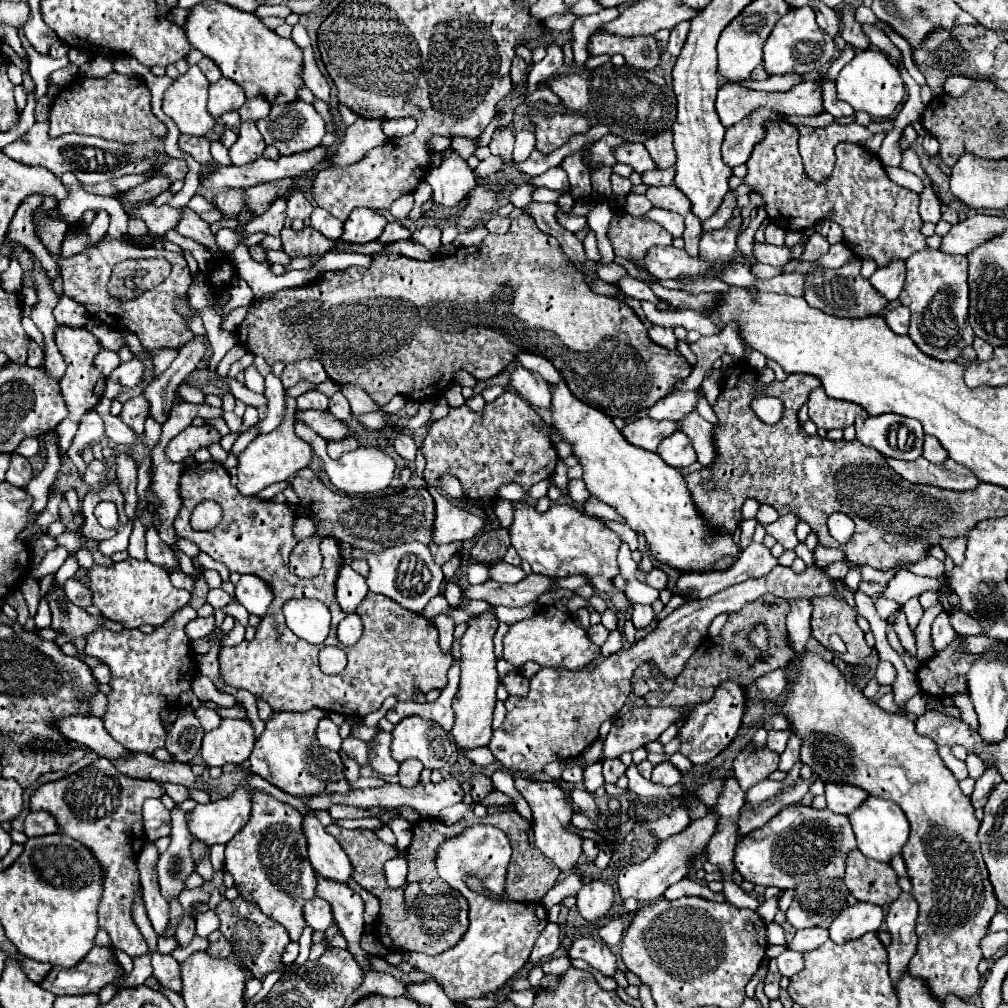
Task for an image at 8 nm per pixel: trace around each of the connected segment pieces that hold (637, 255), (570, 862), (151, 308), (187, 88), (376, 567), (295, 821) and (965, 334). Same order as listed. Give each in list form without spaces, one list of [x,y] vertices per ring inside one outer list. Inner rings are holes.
[[[613,216],[607,232],[615,256],[625,260],[633,260],[635,264],[645,268],[647,250],[653,246],[669,246],[673,236],[657,222],[649,218],[633,218],[633,216]]]
[[[513,776],[515,780],[515,788],[519,790],[519,794],[527,800],[527,804],[531,806],[533,812],[533,830],[535,830],[535,846],[563,872],[569,872],[575,868],[579,856],[581,856],[581,838],[573,832],[569,832],[565,826],[571,822],[573,810],[571,806],[565,802],[563,798],[563,790],[557,788],[553,782],[535,782],[523,776]]]
[[[107,234],[95,246],[87,246],[85,250],[81,250],[79,254],[75,254],[71,258],[63,258],[59,252],[57,264],[59,264],[61,276],[63,276],[63,294],[65,296],[83,304],[87,308],[89,316],[97,318],[99,322],[137,334],[143,348],[147,348],[147,350],[159,350],[159,348],[179,350],[181,346],[185,346],[187,342],[191,342],[195,338],[195,334],[187,326],[187,316],[179,314],[175,308],[175,300],[179,296],[185,296],[187,288],[193,282],[183,256],[177,256],[167,250],[157,250],[153,246],[139,246],[139,244],[133,244],[131,240],[115,240]],[[155,256],[167,258],[173,266],[169,278],[163,284],[159,284],[153,290],[143,292],[139,298],[129,300],[129,302],[117,302],[107,294],[107,280],[109,280],[111,270],[117,262],[127,260],[127,258],[155,258]]]
[[[197,66],[173,80],[163,96],[163,112],[177,124],[181,134],[205,136],[215,120],[207,112],[209,80]]]
[[[407,542],[395,548],[387,548],[387,552],[379,552],[379,554],[369,554],[369,552],[359,552],[357,548],[353,548],[353,558],[361,558],[365,556],[369,560],[371,566],[371,574],[367,576],[367,588],[373,594],[383,594],[391,600],[395,600],[397,604],[401,604],[403,608],[421,614],[421,610],[425,608],[425,604],[439,594],[439,586],[443,582],[443,570],[441,566],[437,566],[433,562],[433,556],[429,552],[429,548],[425,544],[419,542]],[[407,558],[407,570],[403,570],[403,560]]]
[[[253,790],[253,808],[251,808],[251,818],[243,826],[241,832],[237,832],[235,838],[227,842],[225,850],[225,870],[235,878],[235,888],[245,900],[251,900],[259,904],[259,908],[273,920],[277,920],[287,932],[293,942],[299,940],[303,928],[307,926],[301,914],[303,902],[307,898],[315,896],[315,870],[307,860],[307,840],[301,830],[301,820],[303,814],[295,810],[293,806],[273,798],[267,792]]]
[[[931,248],[911,254],[907,260],[905,288],[899,300],[911,310],[909,338],[923,354],[941,362],[949,362],[957,360],[965,346],[971,346],[973,330],[967,322],[969,288],[965,256],[947,256],[945,252]]]

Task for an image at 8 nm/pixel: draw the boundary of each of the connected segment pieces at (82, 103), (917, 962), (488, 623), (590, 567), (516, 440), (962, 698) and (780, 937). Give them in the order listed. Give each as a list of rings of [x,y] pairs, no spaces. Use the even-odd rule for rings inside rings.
[[[111,72],[105,78],[85,78],[79,76],[71,88],[63,88],[59,96],[55,98],[49,114],[51,130],[49,136],[57,138],[67,132],[75,134],[91,134],[105,140],[117,140],[117,142],[143,142],[153,136],[165,134],[165,124],[151,114],[151,92],[147,84],[133,76],[123,76],[117,72]]]
[[[803,652],[797,658],[795,682],[791,694],[785,700],[783,714],[793,724],[793,732],[803,738],[801,762],[809,764],[815,776],[819,776],[823,782],[839,780],[847,784],[857,784],[867,794],[893,800],[905,812],[911,824],[911,832],[901,856],[905,860],[909,880],[913,884],[911,894],[919,902],[919,918],[915,928],[919,940],[917,952],[909,962],[909,972],[913,976],[921,976],[927,982],[929,990],[939,998],[939,1002],[943,1002],[949,992],[967,1000],[979,990],[981,976],[977,972],[977,964],[983,958],[979,940],[985,936],[985,930],[999,904],[981,856],[977,838],[979,820],[973,814],[973,804],[961,792],[957,778],[939,758],[937,744],[925,736],[919,736],[911,718],[887,714],[877,704],[871,704],[857,686],[849,684],[841,676],[841,672],[831,662],[825,662],[819,654]]]
[[[489,606],[483,614],[479,614],[475,620],[467,624],[467,632],[461,638],[461,684],[459,692],[453,700],[455,710],[455,726],[451,730],[451,736],[455,738],[455,744],[463,750],[487,746],[491,740],[491,718],[495,708],[495,690],[499,686],[497,678],[497,658],[493,654],[493,636],[497,632],[499,620],[495,616],[495,608]]]
[[[513,502],[515,506],[515,520],[509,528],[511,546],[517,550],[521,560],[527,560],[531,570],[541,576],[549,578],[563,578],[563,576],[585,576],[589,584],[609,600],[609,606],[617,612],[627,612],[629,600],[625,592],[613,586],[613,578],[619,574],[617,566],[617,552],[621,540],[615,532],[605,528],[599,520],[585,516],[581,510],[569,504],[557,504],[549,508],[545,514],[539,514],[527,502]]]
[[[513,390],[485,404],[483,412],[471,412],[467,406],[451,408],[445,418],[431,424],[421,442],[421,452],[427,460],[427,486],[435,486],[445,474],[457,476],[463,488],[459,500],[475,508],[493,506],[503,484],[517,482],[523,490],[529,490],[533,484],[549,478],[559,460],[545,432],[535,428],[539,420],[537,412]]]
[[[957,692],[957,694],[953,694],[951,696],[953,698],[953,706],[961,712],[961,718],[971,726],[971,728],[979,728],[979,722],[977,722],[977,714],[975,714],[975,710],[973,710],[973,702],[971,702],[971,698],[969,698],[969,692]]]
[[[772,922],[771,924],[766,926],[766,936],[767,943],[770,944],[785,944],[785,934],[781,925],[775,924]]]

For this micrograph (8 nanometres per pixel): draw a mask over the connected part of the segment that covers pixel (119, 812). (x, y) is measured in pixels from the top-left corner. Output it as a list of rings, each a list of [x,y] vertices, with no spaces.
[[[97,758],[91,764],[91,770],[87,774],[77,772],[77,774],[69,774],[61,780],[41,784],[31,794],[31,800],[29,800],[31,810],[47,810],[49,814],[53,814],[59,820],[59,826],[61,826],[59,832],[67,834],[67,836],[79,840],[81,844],[85,844],[87,848],[91,848],[93,856],[103,864],[103,870],[107,872],[107,876],[105,876],[103,898],[101,898],[101,904],[99,904],[99,926],[109,932],[109,936],[113,940],[113,948],[123,950],[131,958],[147,954],[147,942],[143,940],[137,924],[131,918],[131,904],[133,904],[133,898],[139,890],[137,854],[139,854],[139,850],[145,842],[141,806],[147,798],[161,798],[163,794],[165,794],[165,788],[159,782],[147,782],[147,780],[137,780],[137,778],[123,776],[121,772],[117,772],[117,768],[107,758]]]

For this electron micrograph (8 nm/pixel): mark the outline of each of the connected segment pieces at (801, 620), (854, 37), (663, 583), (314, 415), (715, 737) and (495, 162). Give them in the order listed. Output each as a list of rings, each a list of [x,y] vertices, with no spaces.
[[[791,600],[791,612],[787,614],[787,632],[789,632],[789,642],[795,654],[803,652],[809,638],[811,638],[811,610],[813,606],[807,604],[807,600]]]
[[[847,8],[843,12],[843,30],[841,30],[841,38],[851,44],[853,48],[859,48],[859,50],[867,50],[871,46],[871,40],[863,34],[861,30],[861,24],[855,22],[855,14],[851,8]]]
[[[653,566],[653,570],[649,572],[649,574],[641,574],[641,572],[637,572],[635,574],[643,584],[647,584],[647,586],[651,586],[651,588],[657,588],[657,590],[663,590],[663,588],[667,588],[667,574],[661,570],[661,568],[657,568],[657,566]]]
[[[295,410],[295,420],[307,424],[325,440],[341,440],[347,436],[347,424],[335,420],[331,412],[321,410]]]
[[[723,682],[715,696],[707,704],[697,704],[693,706],[691,716],[685,720],[681,726],[681,754],[687,756],[693,764],[703,764],[713,760],[719,752],[723,752],[737,736],[743,714],[745,714],[745,686],[735,684],[735,682]]]
[[[489,156],[489,158],[481,160],[479,166],[477,166],[473,172],[475,172],[477,180],[483,180],[483,178],[487,178],[489,174],[499,172],[501,168],[503,168],[503,160],[499,160],[499,156]]]

